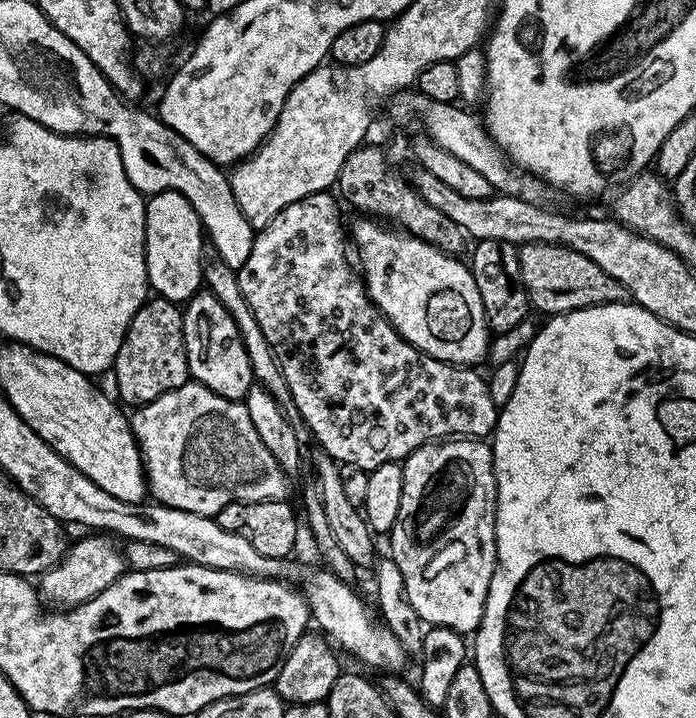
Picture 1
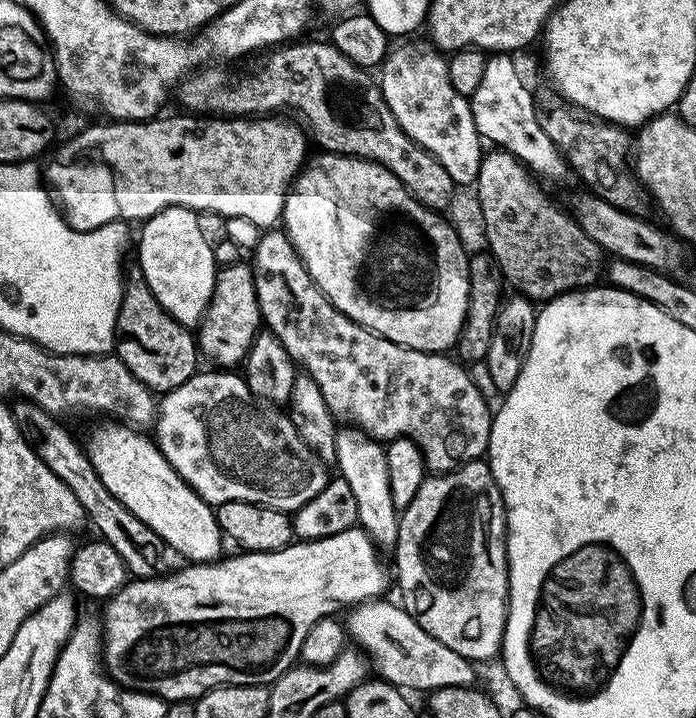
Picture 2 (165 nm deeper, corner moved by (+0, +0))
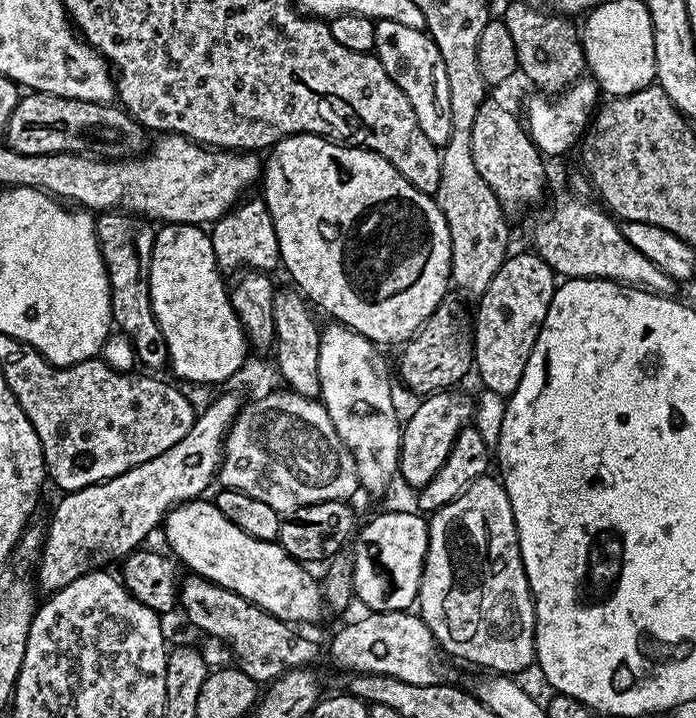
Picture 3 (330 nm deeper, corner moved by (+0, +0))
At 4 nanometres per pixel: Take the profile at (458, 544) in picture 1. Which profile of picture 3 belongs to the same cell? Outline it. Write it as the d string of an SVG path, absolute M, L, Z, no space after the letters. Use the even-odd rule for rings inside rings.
M495 475L479 476L461 496L454 498L454 502L431 513L428 520L428 549L424 559L424 573L418 597L418 615L424 619L426 626L434 634L437 645L449 657L452 655L457 656L460 660L469 660L470 663L477 664L480 668L488 668L484 670L492 674L517 674L516 672L524 672L528 667L533 667L536 658L536 607L532 604L532 591L528 585L526 570L522 562L520 539L516 533L510 498L506 494L503 483Z

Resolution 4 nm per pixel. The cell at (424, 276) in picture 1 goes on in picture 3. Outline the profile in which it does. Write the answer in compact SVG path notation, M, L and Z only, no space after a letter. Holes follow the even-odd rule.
M300 132L297 136L285 136L283 140L272 145L267 156L262 168L262 185L264 184L262 199L276 220L280 264L288 271L289 278L293 280L289 281L317 309L320 307L328 318L354 329L377 346L383 346L383 344L400 346L411 340L432 317L436 307L449 295L448 288L450 289L452 279L450 226L446 226L446 218L440 207L436 205L435 199L422 194L422 190L410 186L410 182L406 182L406 178L402 178L402 174L398 174L398 170L394 170L394 166L390 166L386 158L369 152L367 148L349 148L347 144L337 144L334 140L325 140L322 136L311 136L308 132Z

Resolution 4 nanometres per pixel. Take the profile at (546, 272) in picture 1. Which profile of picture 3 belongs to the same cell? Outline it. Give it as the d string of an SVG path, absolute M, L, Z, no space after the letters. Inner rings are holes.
M492 98L485 99L478 110L478 118L474 118L472 153L474 166L478 166L478 174L482 174L482 182L494 190L505 209L524 208L543 194L545 157L536 148L521 117L519 120L506 105Z

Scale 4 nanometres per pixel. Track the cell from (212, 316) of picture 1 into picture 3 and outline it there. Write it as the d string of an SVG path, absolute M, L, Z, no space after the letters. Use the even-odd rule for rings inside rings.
M241 199L235 208L211 225L210 235L216 255L216 267L221 273L235 273L237 270L272 270L272 267L280 264L276 220L263 199L248 199Z

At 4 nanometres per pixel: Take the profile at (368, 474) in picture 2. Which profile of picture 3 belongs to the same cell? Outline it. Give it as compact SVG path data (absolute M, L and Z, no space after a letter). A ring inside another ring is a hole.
M339 322L325 323L320 330L318 346L318 382L320 383L319 399L328 411L330 422L334 422L334 430L340 441L350 450L354 462L358 466L360 488L368 492L384 492L397 479L400 471L400 434L401 417L396 417L396 404L392 401L392 388L386 377L380 373L380 364L376 361L377 345L347 328Z

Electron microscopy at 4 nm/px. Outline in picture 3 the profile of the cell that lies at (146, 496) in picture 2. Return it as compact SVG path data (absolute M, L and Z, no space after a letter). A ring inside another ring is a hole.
M197 498L176 505L164 517L163 532L169 546L172 547L171 555L183 567L185 564L189 573L201 576L203 580L209 580L212 584L246 598L259 606L263 612L268 612L279 620L286 620L293 626L300 626L300 623L308 624L320 615L325 615L326 605L321 581L317 577L315 580L304 569L307 567L301 561L295 560L276 540L259 540L246 534L246 530L238 530L238 526L234 526L234 522L230 522L230 518L226 518L226 514L222 514L222 510L218 510L218 506L211 499Z

